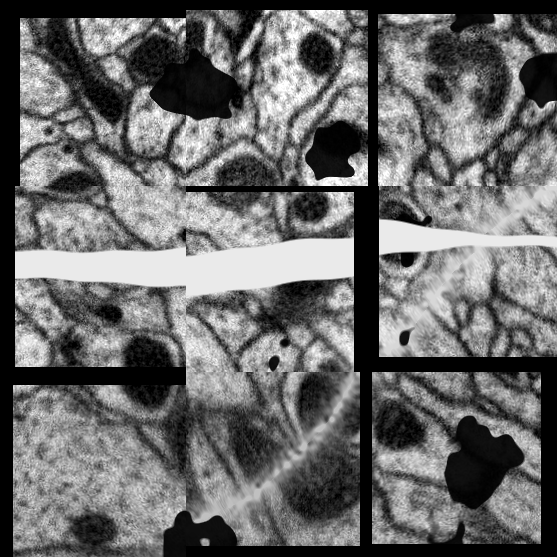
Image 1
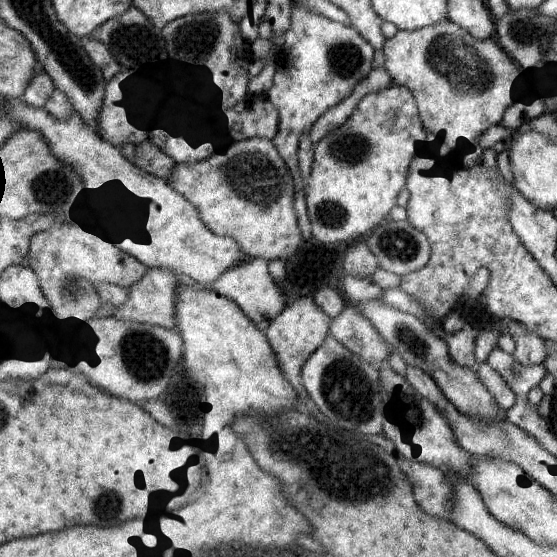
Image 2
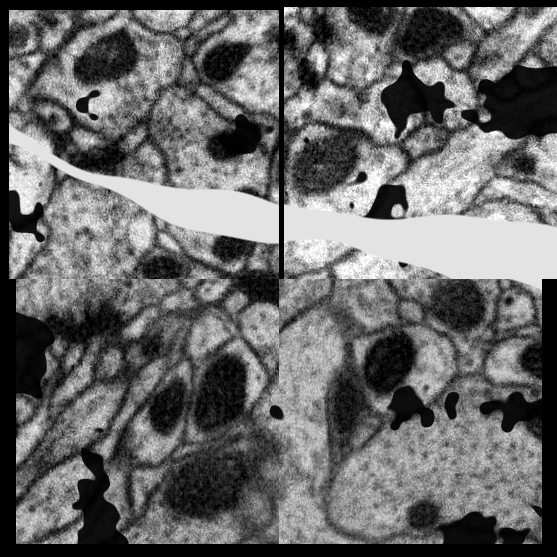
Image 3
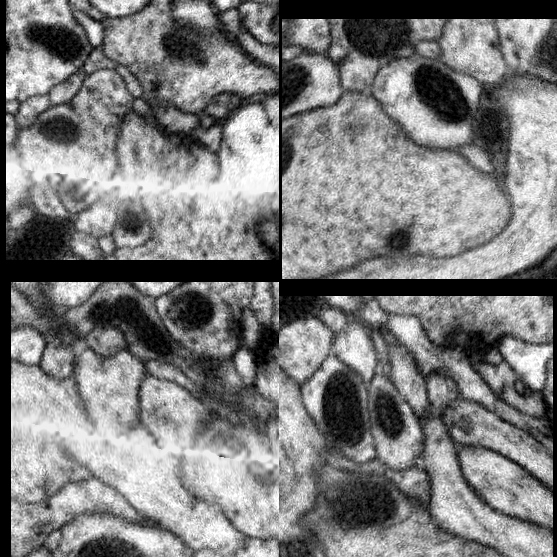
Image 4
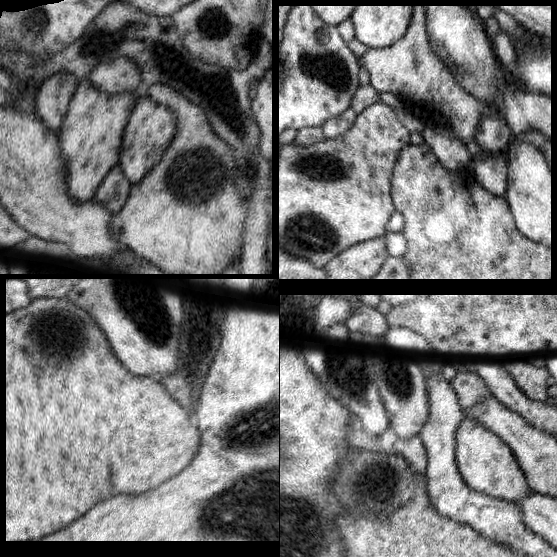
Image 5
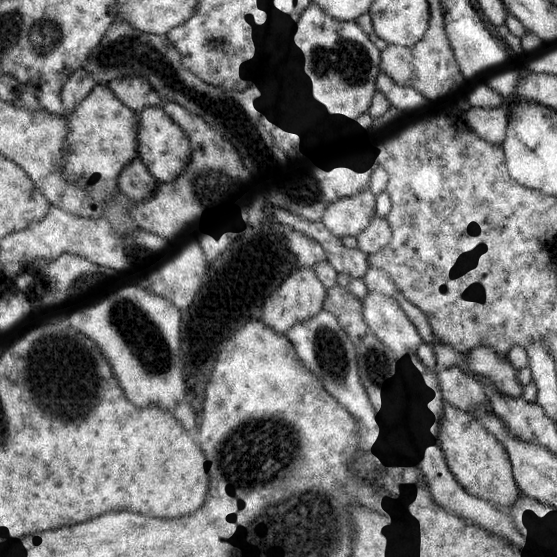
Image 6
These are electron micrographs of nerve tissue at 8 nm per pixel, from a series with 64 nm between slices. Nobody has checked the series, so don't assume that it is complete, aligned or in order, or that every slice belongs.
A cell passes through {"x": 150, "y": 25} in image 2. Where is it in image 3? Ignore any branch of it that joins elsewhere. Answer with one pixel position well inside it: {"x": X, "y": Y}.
{"x": 438, "y": 20}

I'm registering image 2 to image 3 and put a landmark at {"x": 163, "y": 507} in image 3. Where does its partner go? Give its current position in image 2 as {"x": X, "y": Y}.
{"x": 400, "y": 494}

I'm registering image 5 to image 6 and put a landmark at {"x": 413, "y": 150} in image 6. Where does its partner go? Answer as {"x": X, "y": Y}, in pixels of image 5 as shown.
{"x": 424, "y": 199}

